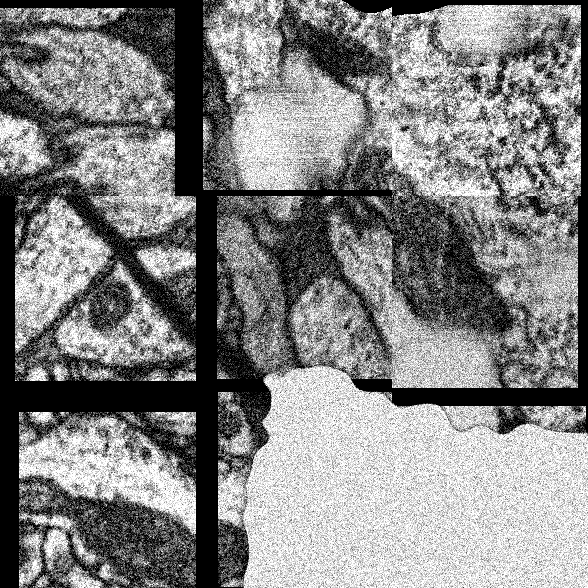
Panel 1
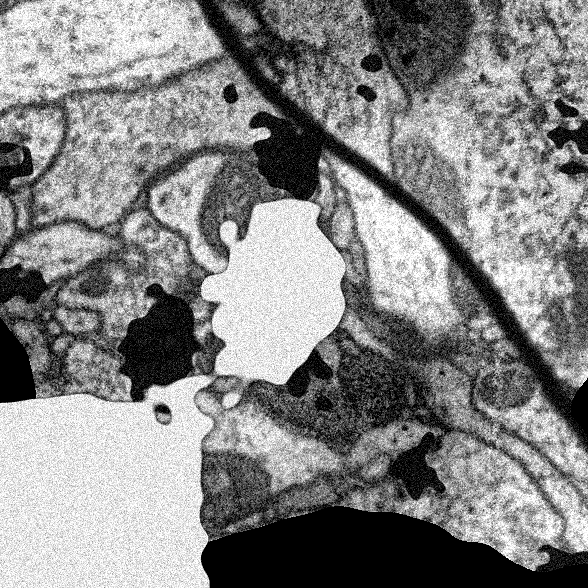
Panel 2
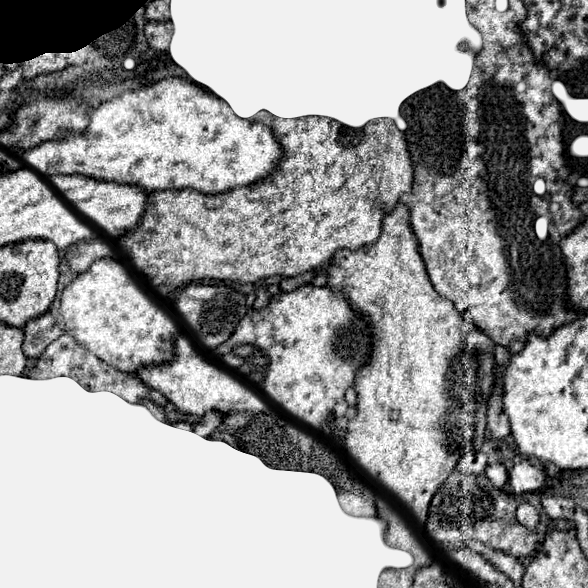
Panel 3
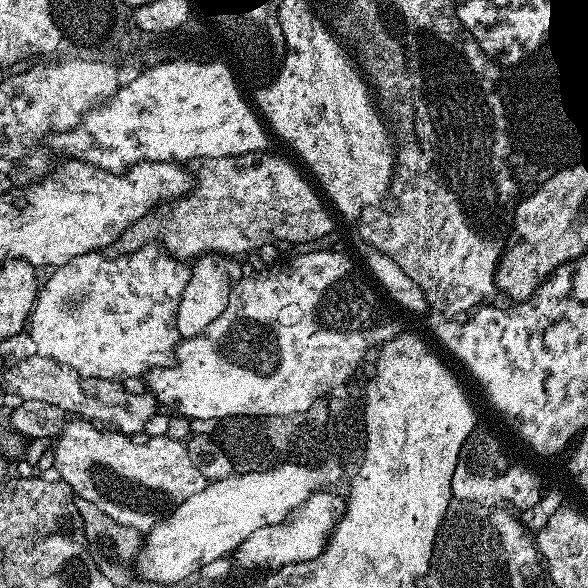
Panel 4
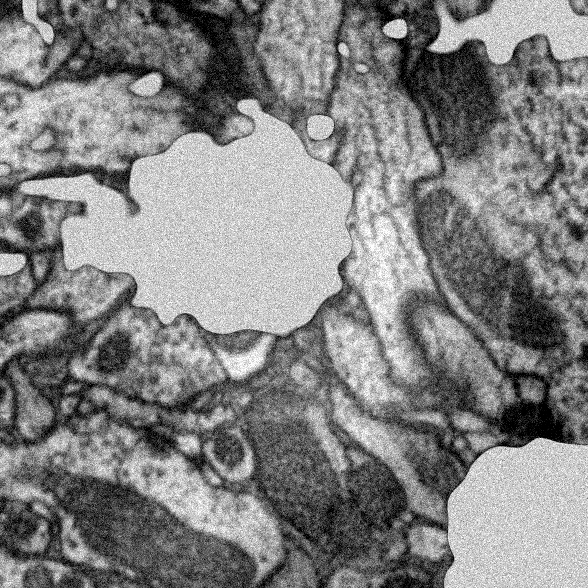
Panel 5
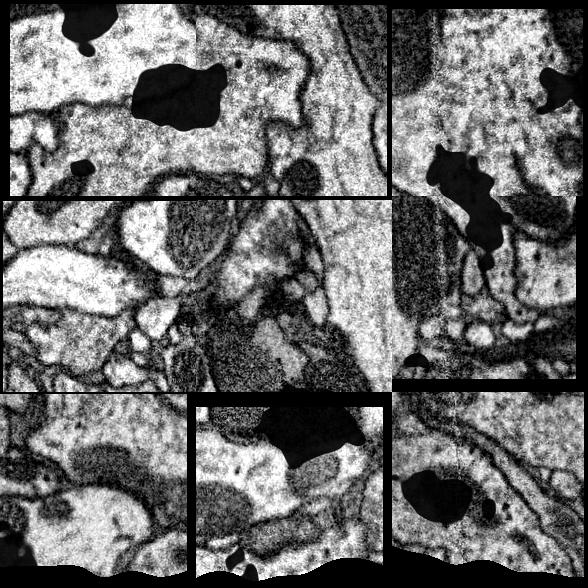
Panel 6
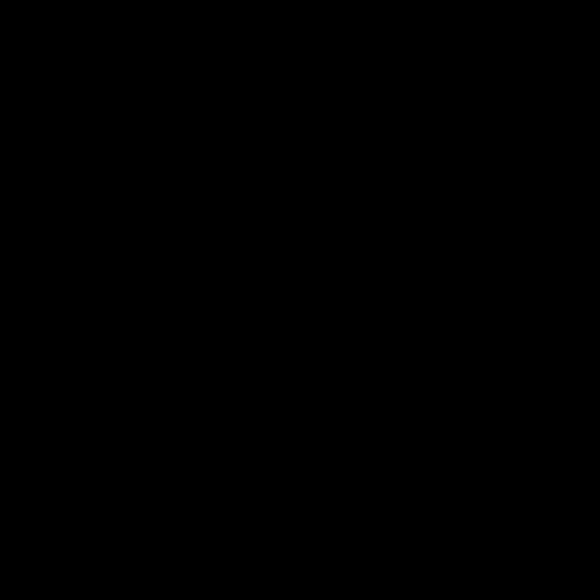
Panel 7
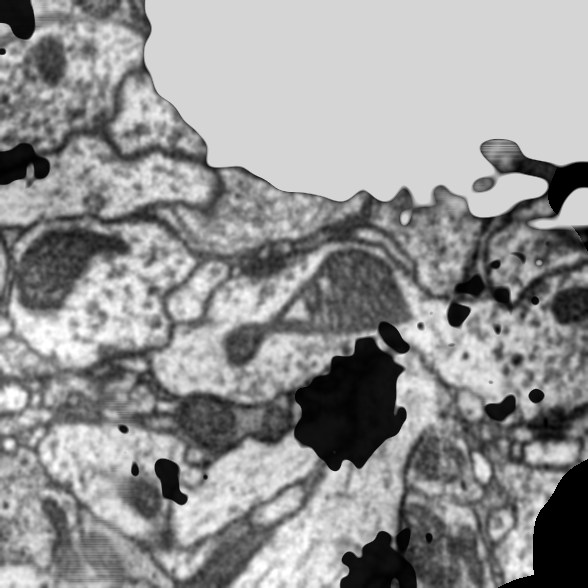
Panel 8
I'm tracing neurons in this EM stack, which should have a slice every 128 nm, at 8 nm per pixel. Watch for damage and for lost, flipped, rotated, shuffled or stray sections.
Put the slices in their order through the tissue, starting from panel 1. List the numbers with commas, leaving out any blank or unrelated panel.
1, 5, 2, 6, 3, 4, 8

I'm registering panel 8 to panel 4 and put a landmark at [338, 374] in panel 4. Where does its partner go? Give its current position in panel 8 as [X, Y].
[306, 369]

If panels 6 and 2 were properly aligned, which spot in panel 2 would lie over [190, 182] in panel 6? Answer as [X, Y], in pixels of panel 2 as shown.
[233, 168]

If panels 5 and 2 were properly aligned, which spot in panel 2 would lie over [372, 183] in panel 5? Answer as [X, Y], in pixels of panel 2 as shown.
[323, 98]

